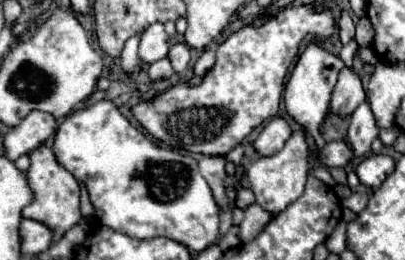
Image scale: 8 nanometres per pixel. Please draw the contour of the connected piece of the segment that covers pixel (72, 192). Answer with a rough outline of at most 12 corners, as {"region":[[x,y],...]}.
{"region":[[51,147],[31,151],[23,217],[57,243],[81,221],[79,183]]}

